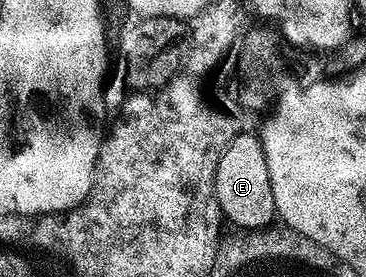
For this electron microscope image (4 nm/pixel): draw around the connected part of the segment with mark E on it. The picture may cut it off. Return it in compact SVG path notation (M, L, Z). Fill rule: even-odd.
M256 134L236 135L231 145L223 149L223 157L219 157L215 173L215 191L225 219L234 228L268 228L274 222L277 205L272 189L269 158Z

